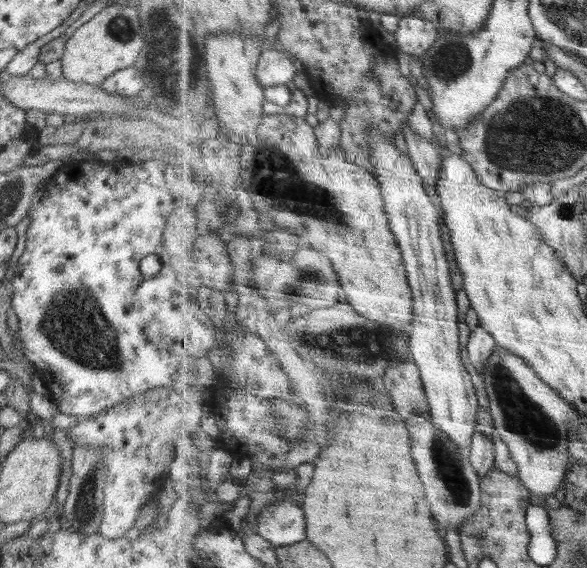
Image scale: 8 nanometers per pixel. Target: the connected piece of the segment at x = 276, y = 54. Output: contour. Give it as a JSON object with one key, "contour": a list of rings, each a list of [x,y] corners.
{"contour":[[[267,49],[256,72],[264,87],[289,84],[297,76],[298,67],[286,54],[277,49]]]}

